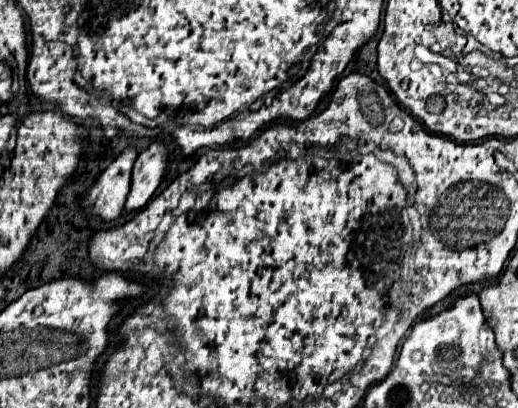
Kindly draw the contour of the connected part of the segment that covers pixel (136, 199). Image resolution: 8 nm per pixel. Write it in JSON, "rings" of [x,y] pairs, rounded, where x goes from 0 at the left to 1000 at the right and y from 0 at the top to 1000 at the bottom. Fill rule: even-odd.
{"rings":[[[297,348],[259,397],[251,475],[243,485],[236,525],[274,515],[286,500],[286,490],[293,485],[313,441],[317,417],[320,417],[320,358],[313,348]]]}

